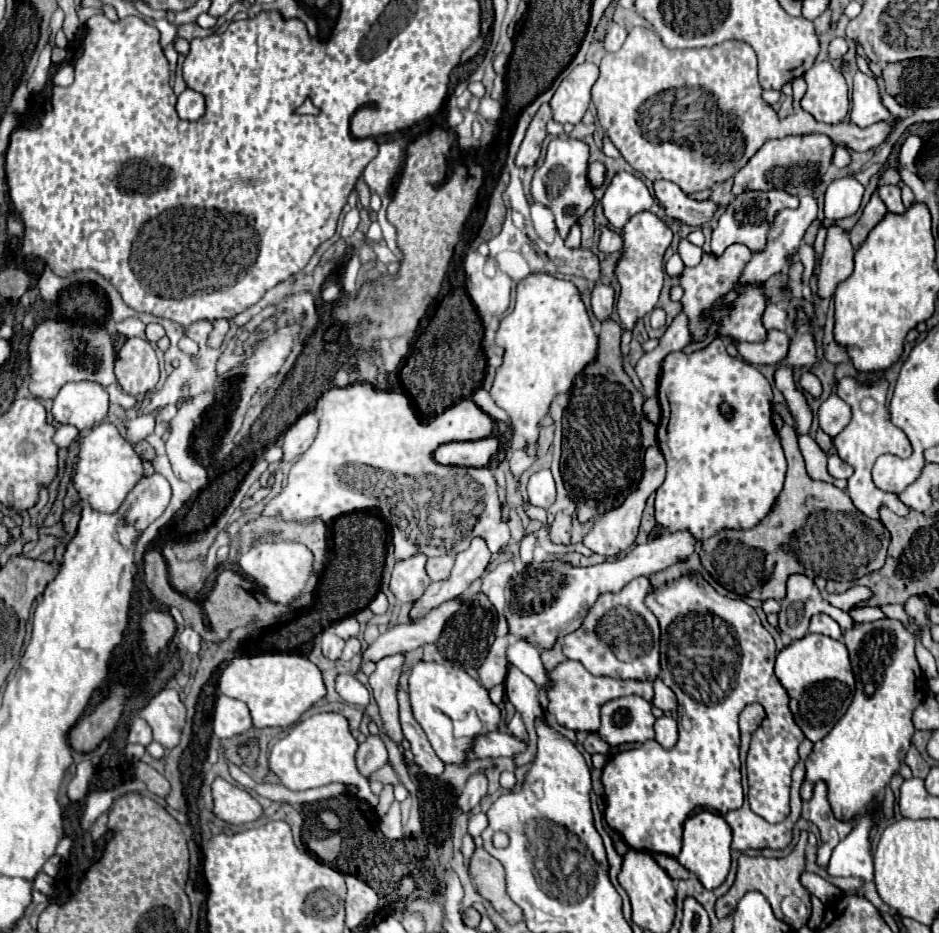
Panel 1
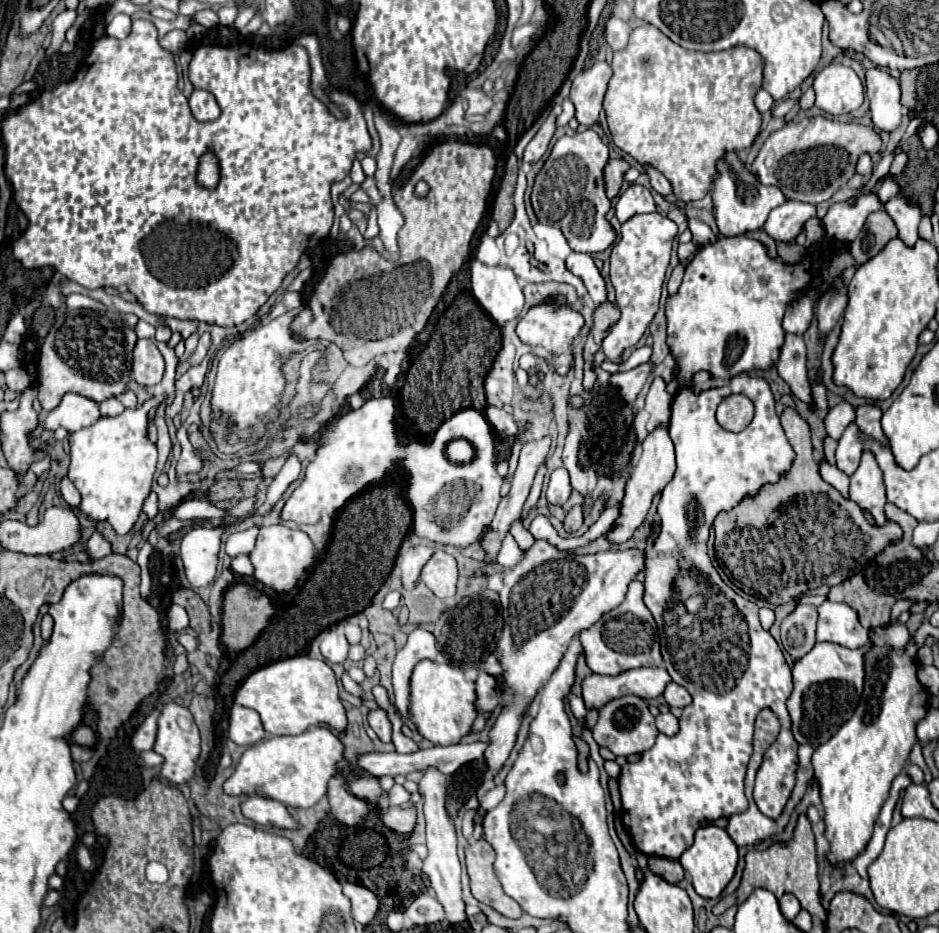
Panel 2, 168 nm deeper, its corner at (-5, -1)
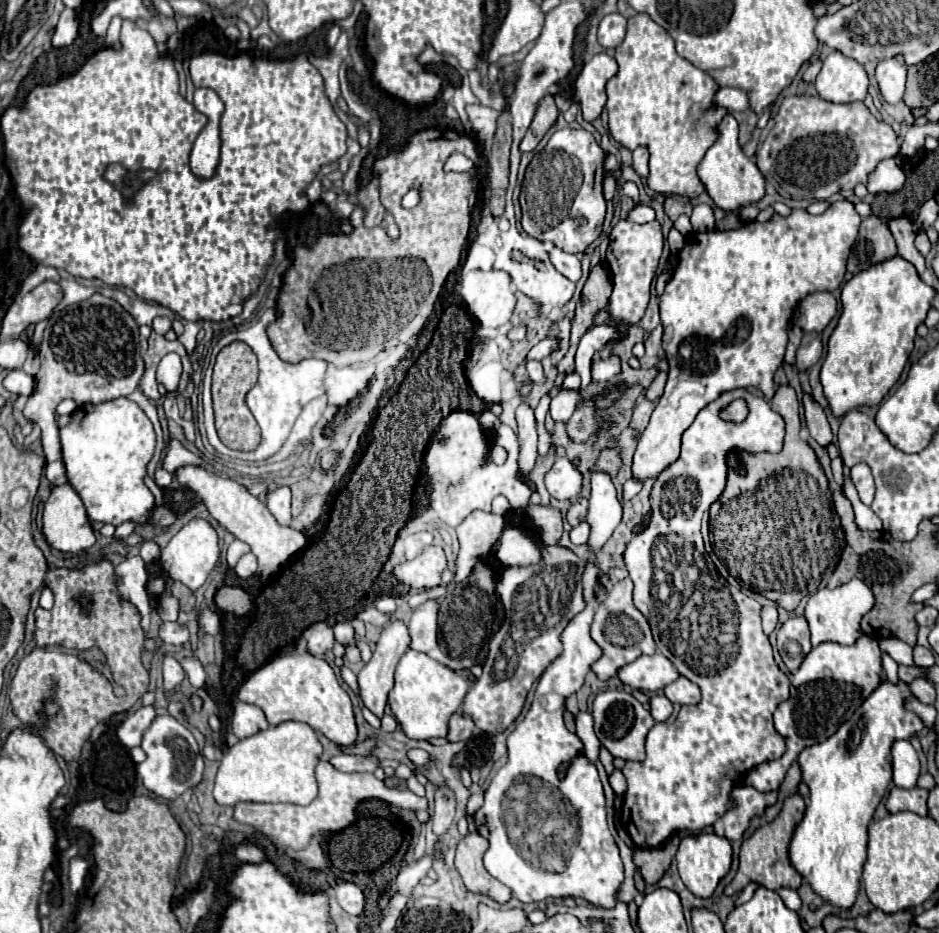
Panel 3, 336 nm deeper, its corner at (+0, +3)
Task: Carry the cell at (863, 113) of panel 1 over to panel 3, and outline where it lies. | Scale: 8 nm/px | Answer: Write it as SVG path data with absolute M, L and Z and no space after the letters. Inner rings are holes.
M884 59L876 67L876 81L882 93L882 99L890 105L902 101L904 83L906 83L906 65L896 59Z

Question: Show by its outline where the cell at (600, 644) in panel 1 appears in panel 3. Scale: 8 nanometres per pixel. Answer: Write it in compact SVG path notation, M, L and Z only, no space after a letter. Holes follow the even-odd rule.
M626 577L624 581L618 581L616 585L612 585L608 591L608 597L602 603L598 603L598 607L596 607L590 635L598 643L598 647L602 649L602 657L592 665L592 671L600 679L614 677L622 665L632 663L640 655L654 655L656 653L650 625L648 625L646 617L632 603L632 589L634 589L634 585Z

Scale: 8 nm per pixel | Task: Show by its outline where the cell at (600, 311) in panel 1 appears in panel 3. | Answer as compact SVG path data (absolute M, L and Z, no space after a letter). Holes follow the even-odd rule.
M552 247L550 249L550 261L570 281L576 283L582 277L582 261L580 261L578 255L570 255L570 253L564 253L558 247Z

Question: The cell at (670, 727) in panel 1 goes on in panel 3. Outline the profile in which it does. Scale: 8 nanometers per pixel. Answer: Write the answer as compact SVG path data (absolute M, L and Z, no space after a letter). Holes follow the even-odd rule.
M656 695L656 697L652 697L650 705L652 705L650 711L652 711L654 721L666 721L666 719L672 715L672 703L670 703L664 695Z

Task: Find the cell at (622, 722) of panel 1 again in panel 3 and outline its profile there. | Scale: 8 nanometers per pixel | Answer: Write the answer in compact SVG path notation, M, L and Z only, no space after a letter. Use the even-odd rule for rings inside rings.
M602 691L594 699L592 717L594 717L596 737L612 753L612 757L620 757L626 761L644 759L644 739L646 739L646 733L650 731L650 727L654 725L654 719L650 715L650 711L644 709L636 697L632 697L626 691Z

